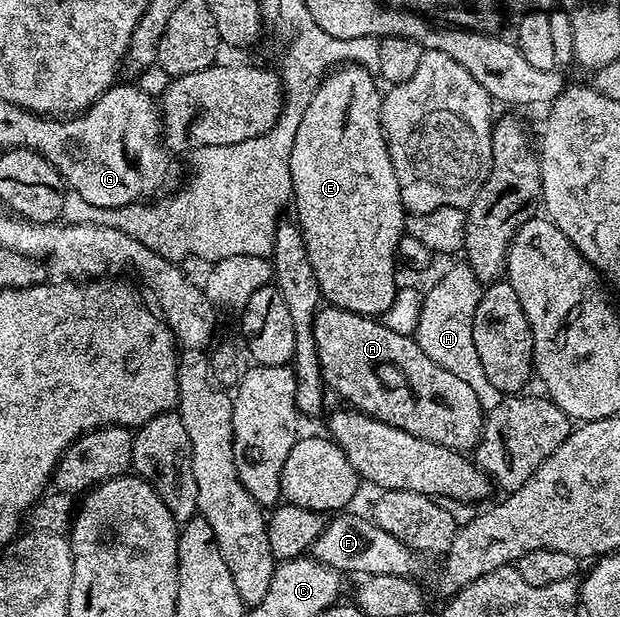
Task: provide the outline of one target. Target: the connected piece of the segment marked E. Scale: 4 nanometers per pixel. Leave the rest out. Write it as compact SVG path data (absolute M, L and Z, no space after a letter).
M337 65L327 74L301 119L289 156L289 172L292 174L294 217L305 236L309 264L313 264L320 295L342 310L383 316L397 293L395 262L397 266L399 241L405 233L405 211L387 137L383 135L383 94L375 87L375 82L376 75L359 65Z

